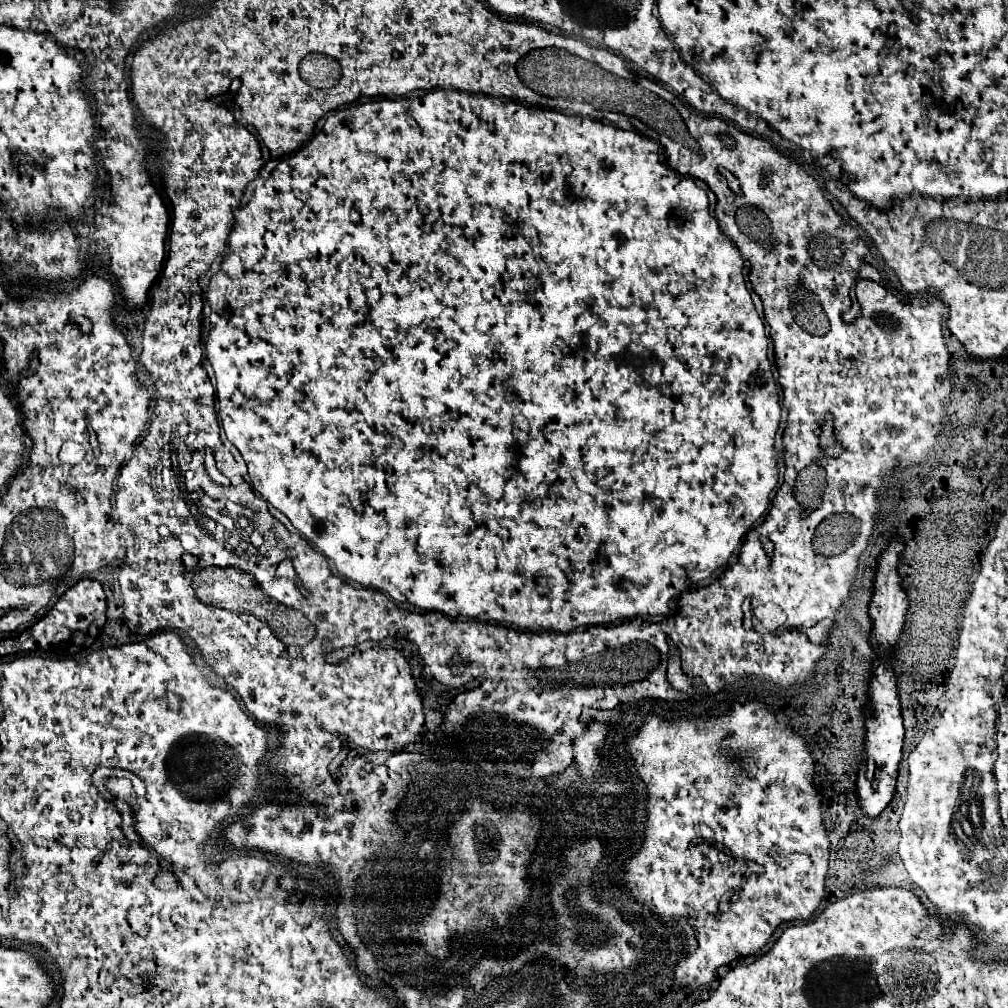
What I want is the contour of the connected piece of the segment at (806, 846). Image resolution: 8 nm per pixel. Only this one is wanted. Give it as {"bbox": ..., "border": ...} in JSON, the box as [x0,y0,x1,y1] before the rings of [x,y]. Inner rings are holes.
{"bbox":[623,703,829,987],"border":[[[735,703],[731,713],[727,715],[727,721],[681,721],[681,723],[669,723],[669,721],[649,721],[637,737],[631,739],[631,755],[637,763],[637,773],[641,775],[647,795],[649,795],[649,817],[645,821],[645,843],[641,851],[637,851],[625,865],[623,871],[627,875],[627,889],[629,893],[643,905],[649,905],[651,911],[659,913],[663,919],[681,919],[691,917],[691,925],[697,929],[697,941],[699,941],[699,955],[687,953],[677,967],[675,967],[675,983],[687,985],[687,987],[699,987],[707,985],[715,971],[721,965],[727,965],[731,961],[743,959],[755,951],[759,951],[773,931],[785,923],[785,921],[803,921],[809,919],[815,909],[821,905],[821,899],[825,895],[825,877],[827,877],[827,861],[829,861],[829,839],[823,827],[823,815],[819,811],[821,797],[813,785],[815,775],[815,763],[811,759],[811,751],[805,745],[805,739],[799,735],[793,735],[791,729],[785,725],[783,717],[775,717],[769,707],[763,703]],[[731,757],[743,757],[743,763],[733,763]]]}

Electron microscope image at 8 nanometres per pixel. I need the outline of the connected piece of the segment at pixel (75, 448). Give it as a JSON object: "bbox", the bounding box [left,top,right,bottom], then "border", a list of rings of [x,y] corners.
{"bbox":[59,441,87,465],"border":[[[65,441],[63,447],[61,447],[61,451],[59,451],[59,459],[63,463],[69,463],[69,465],[81,463],[85,459],[85,455],[87,455],[85,445],[81,445],[77,441]]]}

